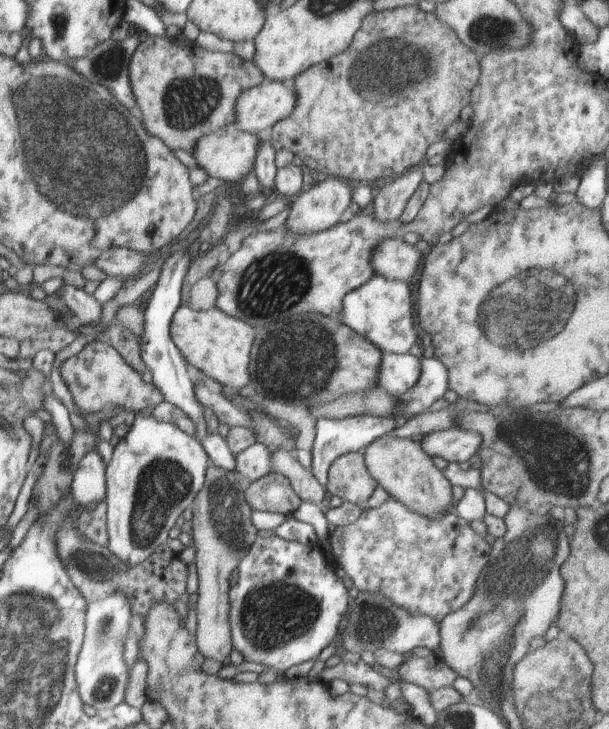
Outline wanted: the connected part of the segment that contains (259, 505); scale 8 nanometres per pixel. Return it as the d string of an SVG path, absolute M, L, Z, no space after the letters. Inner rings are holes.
M270 471L245 490L245 498L254 511L292 515L303 500L294 492L286 477Z

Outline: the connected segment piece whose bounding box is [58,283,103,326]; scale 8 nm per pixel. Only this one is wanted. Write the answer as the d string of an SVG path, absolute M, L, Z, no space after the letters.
M64 283L58 292L71 310L73 316L78 320L78 324L85 326L95 326L99 324L102 318L102 303L98 302L94 296L86 293L76 286Z

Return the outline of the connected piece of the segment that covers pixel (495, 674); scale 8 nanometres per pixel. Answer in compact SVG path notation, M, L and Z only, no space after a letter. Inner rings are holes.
M512 506L503 519L507 532L504 536L496 538L492 544L490 561L476 582L476 592L472 600L468 600L468 604L464 604L460 610L448 614L439 624L438 653L441 659L456 672L457 676L468 678L485 702L498 702L500 698L512 698L514 701L511 684L514 666L531 651L529 647L531 638L544 636L554 617L559 614L561 596L565 587L560 567L570 555L569 540L564 525L556 518ZM562 531L564 531L564 540L558 544L558 534ZM556 552L564 553L564 556L555 556L557 560L552 561Z

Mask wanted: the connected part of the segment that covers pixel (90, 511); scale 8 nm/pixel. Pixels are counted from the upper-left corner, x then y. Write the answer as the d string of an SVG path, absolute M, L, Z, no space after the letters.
M106 499L92 508L83 509L77 513L77 527L84 536L93 543L106 547L110 542L107 532L107 504Z

